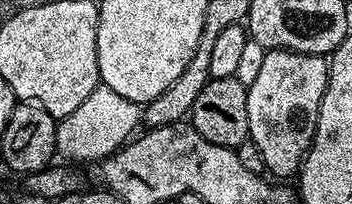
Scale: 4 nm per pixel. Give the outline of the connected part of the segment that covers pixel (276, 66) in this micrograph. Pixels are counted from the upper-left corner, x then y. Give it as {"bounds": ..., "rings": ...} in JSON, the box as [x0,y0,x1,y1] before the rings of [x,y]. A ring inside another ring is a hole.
{"bounds":[246,49,329,179],"rings":[[[271,49],[264,55],[264,64],[261,65],[256,79],[247,88],[246,98],[248,99],[249,140],[256,143],[266,164],[267,174],[275,173],[278,179],[293,178],[302,168],[302,160],[310,150],[314,138],[320,103],[324,99],[329,74],[327,58],[317,53],[293,53],[291,49]]]}

